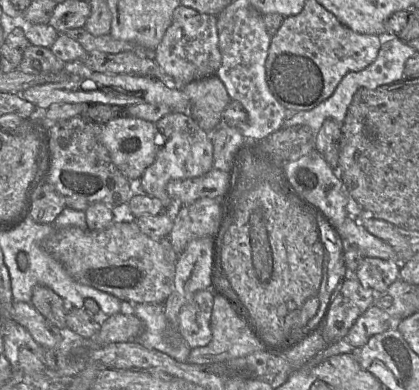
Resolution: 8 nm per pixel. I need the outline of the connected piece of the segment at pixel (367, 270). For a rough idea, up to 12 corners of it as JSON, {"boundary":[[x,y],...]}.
{"boundary":[[364,257],[353,276],[381,293],[399,279],[399,261]]}

